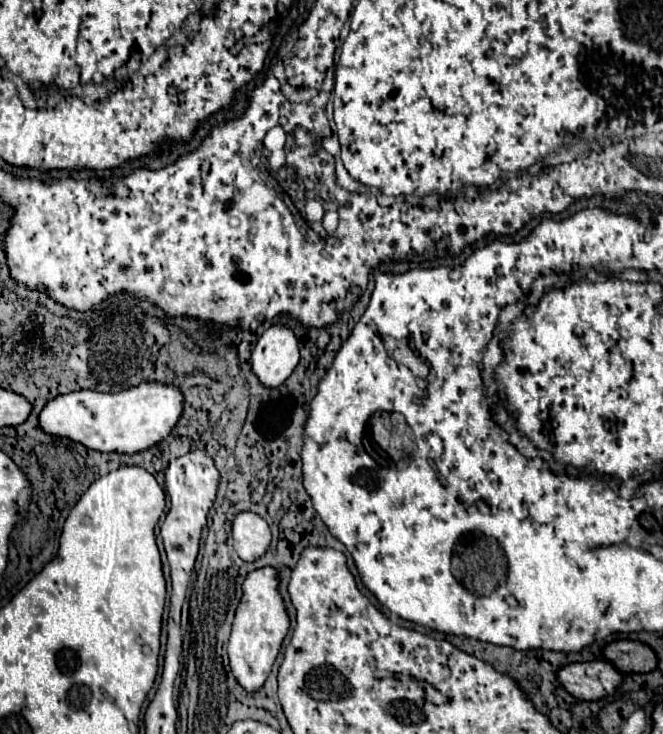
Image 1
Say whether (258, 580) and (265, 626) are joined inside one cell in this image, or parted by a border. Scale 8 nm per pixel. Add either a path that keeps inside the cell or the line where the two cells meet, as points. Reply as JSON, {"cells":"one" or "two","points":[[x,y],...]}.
{"cells":"one","points":[[271,616]]}

